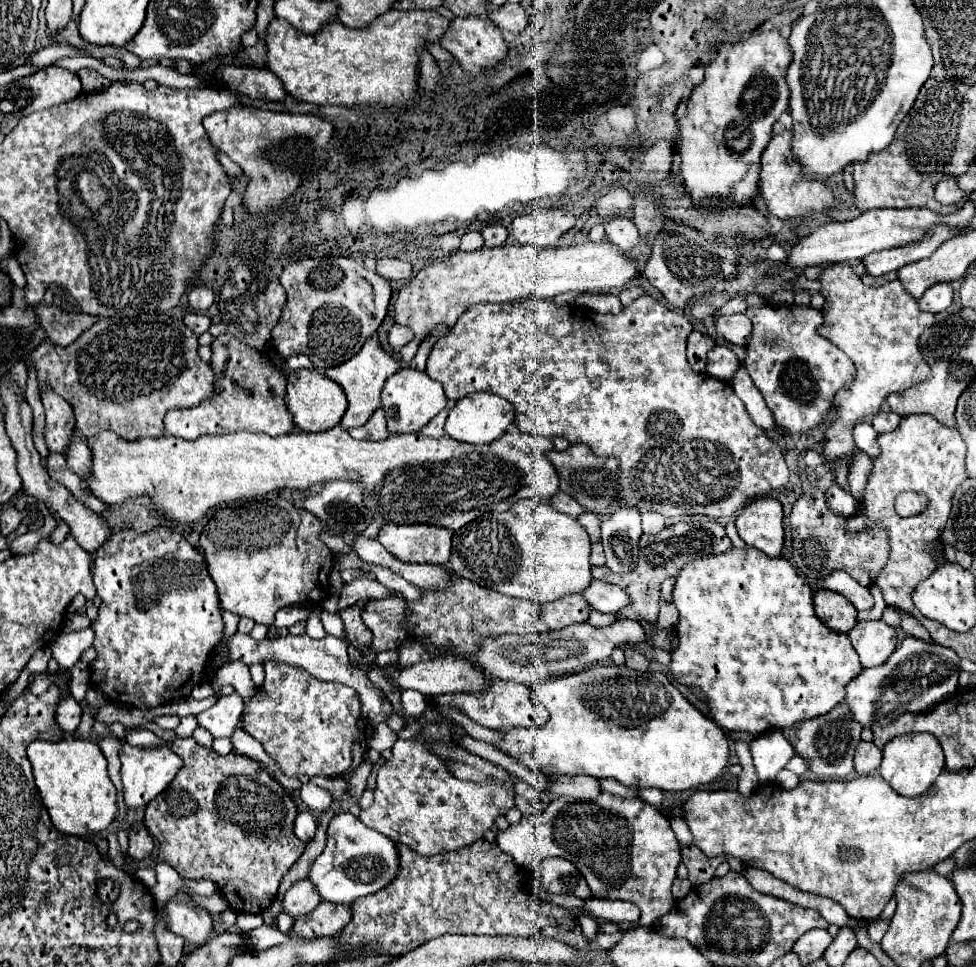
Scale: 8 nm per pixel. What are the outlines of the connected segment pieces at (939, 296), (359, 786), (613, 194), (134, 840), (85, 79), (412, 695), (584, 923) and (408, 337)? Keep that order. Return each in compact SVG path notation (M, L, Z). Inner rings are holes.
M949 282L933 284L931 288L925 290L925 294L919 300L925 312L943 312L949 308L951 302L953 302L953 288Z
M365 760L365 762L351 774L351 778L349 778L349 796L361 798L365 786L367 786L367 778L369 778L371 770L373 770L373 768L371 768L371 762Z
M613 186L605 196L601 196L595 204L599 216L609 218L609 216L617 216L623 210L629 210L633 206L633 194L627 192L621 186Z
M141 822L141 824L135 824L131 830L129 830L129 856L135 858L135 860L141 860L141 858L147 858L153 850L153 838L147 830L147 826Z
M79 70L77 74L81 78L83 92L99 92L99 90L107 90L111 86L111 82L95 70Z
M401 690L401 706L403 706L403 714L407 718L419 718L427 708L429 708L429 700L425 702L427 696L415 692L415 690Z
M581 914L579 916L579 924L581 924L581 930L585 934L587 940L593 940L597 934L599 934L599 928L597 928L597 920L589 914Z
M393 324L391 332L389 332L389 344L395 348L395 350L401 350L407 342L413 340L413 330L407 328L407 326L399 326L399 324Z

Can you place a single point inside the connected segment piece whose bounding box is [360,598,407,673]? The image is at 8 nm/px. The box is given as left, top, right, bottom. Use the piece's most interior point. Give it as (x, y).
(383, 617)

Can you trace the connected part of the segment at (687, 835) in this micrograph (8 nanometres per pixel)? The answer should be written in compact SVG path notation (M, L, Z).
M673 818L673 820L671 820L671 828L673 828L673 832L675 832L675 836L677 836L677 840L679 840L681 846L689 846L689 844L693 842L691 830L689 830L689 826L687 826L685 820Z

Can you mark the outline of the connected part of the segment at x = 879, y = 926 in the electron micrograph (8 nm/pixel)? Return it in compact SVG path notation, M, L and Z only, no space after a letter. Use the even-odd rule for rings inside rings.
M875 920L875 922L867 928L867 934L869 934L869 938L871 938L873 942L879 943L887 932L887 928L889 928L889 922Z

